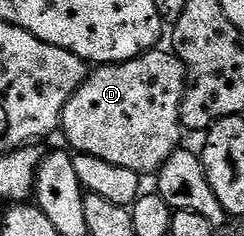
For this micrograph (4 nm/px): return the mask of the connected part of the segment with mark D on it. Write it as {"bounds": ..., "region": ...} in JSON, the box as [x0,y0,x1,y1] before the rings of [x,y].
{"bounds":[61,50,187,174],"region":[[[152,50],[120,64],[104,64],[88,75],[84,84],[69,98],[63,111],[61,136],[64,136],[76,153],[113,162],[140,174],[158,173],[163,163],[180,147],[179,107],[187,91],[187,67],[174,51]]]}

